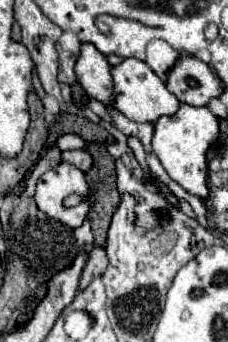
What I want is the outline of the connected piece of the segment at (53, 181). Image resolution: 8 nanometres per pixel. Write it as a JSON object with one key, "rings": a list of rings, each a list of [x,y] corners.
{"rings":[[[60,163],[40,177],[40,181],[36,185],[36,205],[48,217],[58,219],[64,225],[76,229],[82,225],[82,221],[90,209],[90,203],[84,199],[80,205],[66,209],[62,205],[62,201],[72,193],[86,197],[88,183],[80,169],[76,169],[70,163]]]}

